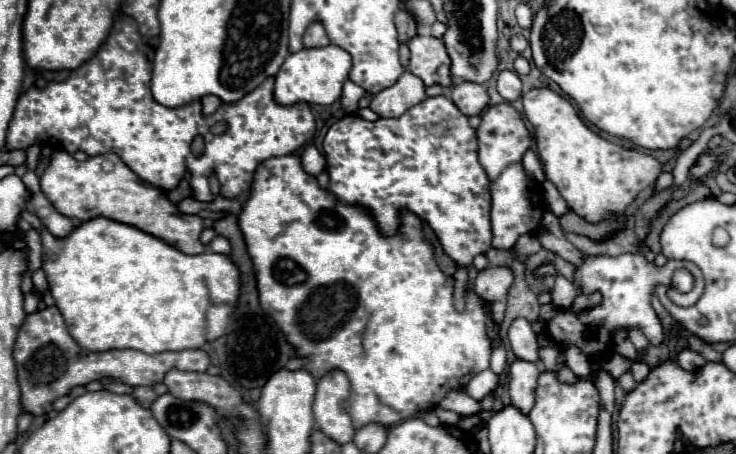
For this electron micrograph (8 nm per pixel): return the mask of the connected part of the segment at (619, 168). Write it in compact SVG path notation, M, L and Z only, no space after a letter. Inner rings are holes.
M548 88L530 90L522 96L522 102L524 114L536 130L538 158L544 164L546 178L560 190L568 208L586 222L600 222L604 214L622 214L660 176L662 168L656 158L638 150L626 150L598 136L560 94Z

